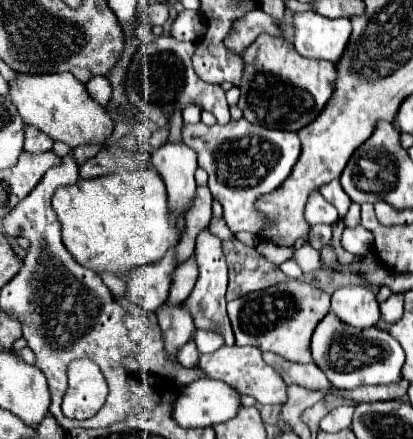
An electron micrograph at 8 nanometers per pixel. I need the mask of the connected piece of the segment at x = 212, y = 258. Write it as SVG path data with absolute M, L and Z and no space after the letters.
M203 229L197 235L197 245L195 245L195 257L197 257L197 265L199 265L199 279L195 283L193 293L189 295L189 299L185 301L185 307L191 311L193 315L193 323L195 327L207 327L213 329L217 333L221 333L225 337L227 345L235 343L233 331L231 331L231 323L225 311L225 289L227 289L227 263L225 263L225 255L221 251L221 239L211 235L209 229Z

